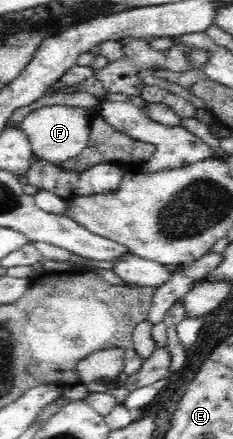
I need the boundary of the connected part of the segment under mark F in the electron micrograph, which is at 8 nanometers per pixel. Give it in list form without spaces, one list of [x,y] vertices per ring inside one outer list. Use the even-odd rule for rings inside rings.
[[[60,104],[43,106],[28,114],[21,122],[20,127],[24,129],[33,152],[38,155],[38,158],[60,166],[65,160],[78,156],[88,146],[90,120],[95,114],[94,108]]]

